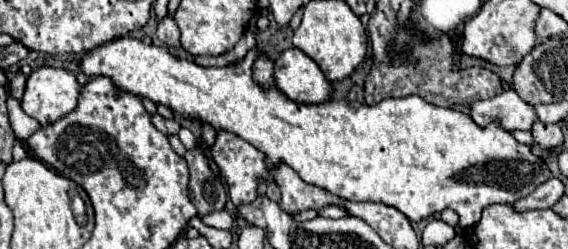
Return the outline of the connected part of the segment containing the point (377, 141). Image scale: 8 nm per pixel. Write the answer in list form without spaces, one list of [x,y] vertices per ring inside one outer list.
[[[120,37],[120,39],[114,39],[114,41],[108,41],[92,51],[88,51],[86,55],[82,55],[78,59],[78,67],[80,71],[86,75],[86,77],[108,77],[114,85],[114,89],[118,93],[132,93],[136,97],[146,97],[150,101],[154,101],[156,105],[166,105],[170,107],[174,113],[178,113],[180,117],[186,117],[186,119],[192,119],[200,125],[210,125],[214,131],[228,131],[232,135],[238,135],[240,139],[248,141],[250,145],[254,145],[258,151],[262,151],[266,155],[266,167],[270,171],[274,171],[278,165],[290,165],[306,183],[310,185],[316,185],[340,199],[346,199],[346,201],[372,201],[372,203],[384,203],[384,205],[390,205],[398,211],[402,211],[410,221],[418,223],[418,221],[424,221],[428,217],[432,217],[434,213],[442,211],[442,209],[454,209],[458,215],[460,215],[460,223],[456,227],[456,233],[464,233],[468,227],[476,225],[482,217],[482,209],[488,207],[488,205],[496,205],[496,203],[514,203],[516,199],[520,197],[526,197],[528,193],[532,193],[540,183],[544,183],[548,177],[550,177],[550,171],[548,167],[536,157],[532,155],[530,147],[528,145],[520,145],[518,141],[514,141],[514,137],[508,133],[508,131],[502,131],[496,123],[490,123],[486,129],[478,127],[470,115],[466,113],[460,113],[460,111],[454,111],[454,109],[444,109],[444,107],[436,107],[436,105],[430,105],[426,103],[422,97],[418,95],[410,95],[410,97],[402,97],[402,99],[384,99],[376,105],[364,105],[364,103],[356,103],[356,101],[324,101],[324,103],[318,103],[318,105],[304,105],[304,103],[294,103],[290,101],[282,91],[278,91],[276,87],[268,87],[264,89],[262,85],[258,85],[252,77],[252,65],[254,65],[254,53],[256,51],[250,51],[240,63],[236,65],[226,65],[226,67],[202,67],[190,59],[180,59],[180,57],[174,57],[166,47],[156,47],[156,45],[146,45],[142,39],[136,39],[136,37]]]

